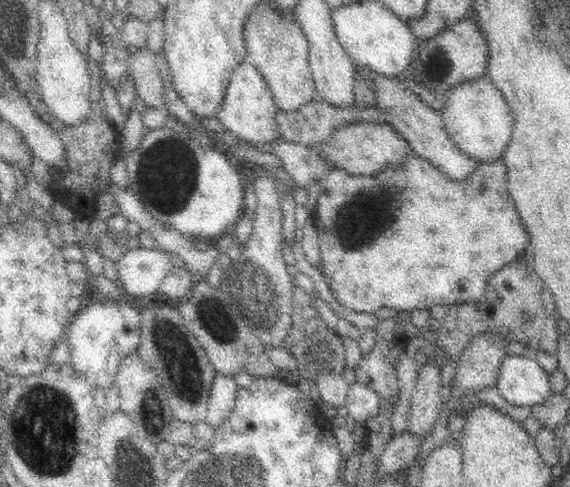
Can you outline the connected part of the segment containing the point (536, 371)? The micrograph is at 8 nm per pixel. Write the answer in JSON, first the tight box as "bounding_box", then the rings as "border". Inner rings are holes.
{"bounding_box":[497,356,554,407],"border":[[[509,356],[503,363],[503,369],[497,377],[497,385],[501,397],[515,407],[530,407],[543,405],[551,400],[554,391],[550,385],[550,373],[543,370],[533,356]]]}

